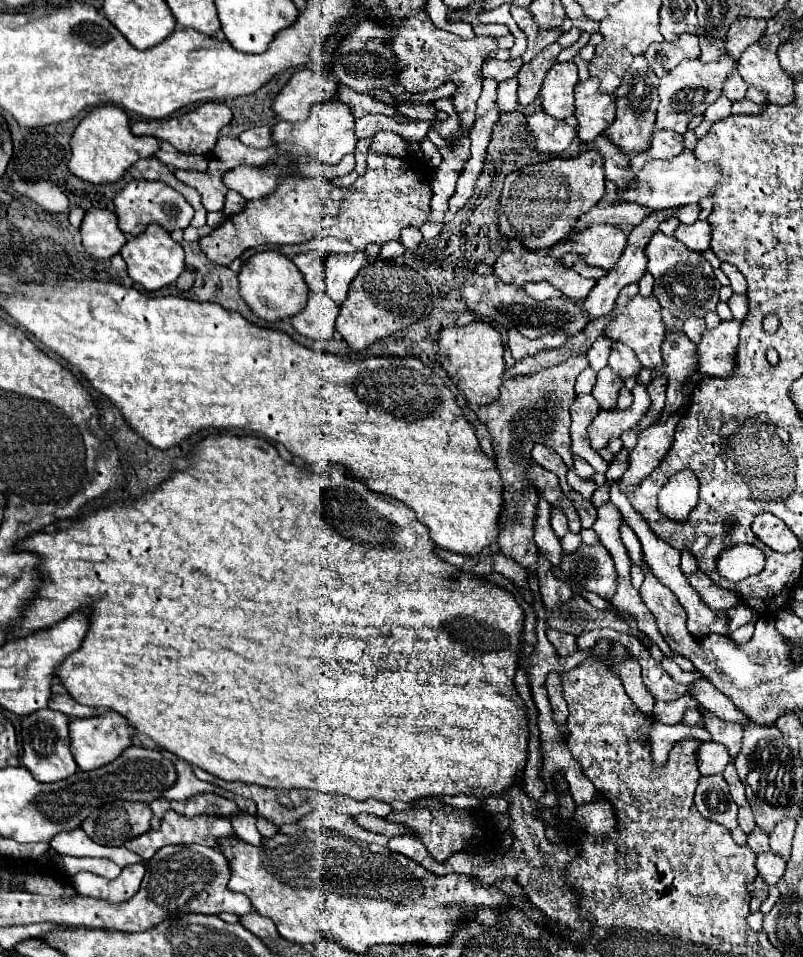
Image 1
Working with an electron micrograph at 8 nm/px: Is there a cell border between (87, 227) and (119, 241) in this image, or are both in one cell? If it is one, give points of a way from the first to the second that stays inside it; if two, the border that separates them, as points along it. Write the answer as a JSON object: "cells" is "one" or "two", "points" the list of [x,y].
{"cells":"one","points":[[94,231]]}

